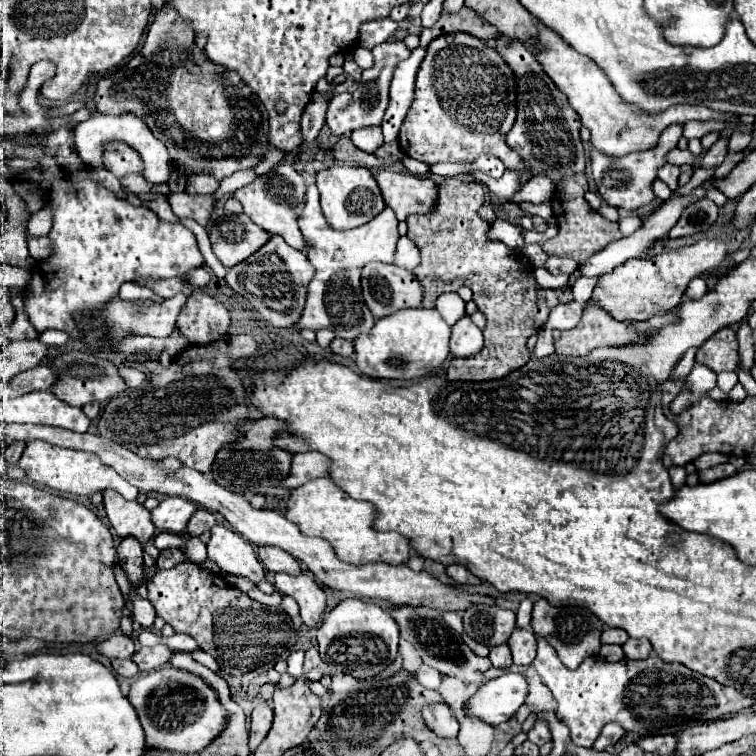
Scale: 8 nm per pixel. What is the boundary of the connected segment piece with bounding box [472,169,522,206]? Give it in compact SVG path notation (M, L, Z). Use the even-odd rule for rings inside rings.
M506 169L504 175L499 179L489 177L484 175L484 173L474 173L472 177L488 185L490 193L499 199L500 206L510 203L510 199L514 197L514 193L520 191L520 187L522 187L520 171L512 171L512 169Z

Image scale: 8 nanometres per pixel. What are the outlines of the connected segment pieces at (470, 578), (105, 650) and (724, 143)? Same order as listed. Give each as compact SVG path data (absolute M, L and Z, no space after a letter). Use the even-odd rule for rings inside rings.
M448 565L446 575L452 577L456 583L462 583L462 585L478 585L480 583L480 579L474 577L464 565Z
M120 633L110 635L104 641L96 643L96 649L98 649L100 655L106 655L110 659L114 659L114 657L130 657L136 651L132 639L128 635L120 635Z
M720 137L720 139L710 147L710 151L704 155L704 159L702 159L702 169L718 167L718 165L724 161L724 157L726 157L726 149L728 149L728 139Z

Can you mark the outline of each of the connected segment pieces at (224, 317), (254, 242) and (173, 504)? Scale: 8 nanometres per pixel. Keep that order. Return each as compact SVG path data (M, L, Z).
M198 291L188 297L186 307L178 315L176 327L192 345L208 345L228 333L230 317L216 297Z
M240 213L218 217L218 221L210 225L208 237L214 255L226 269L230 269L258 251L270 239L270 233L258 227L248 215Z
M166 497L154 511L152 511L152 523L160 531L168 533L182 533L188 527L190 517L196 513L198 505L190 503L184 497Z

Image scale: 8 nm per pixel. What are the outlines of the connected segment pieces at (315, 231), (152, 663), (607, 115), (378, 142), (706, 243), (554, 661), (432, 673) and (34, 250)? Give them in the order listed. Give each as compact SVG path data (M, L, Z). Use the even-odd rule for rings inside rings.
M308 185L306 189L306 203L304 209L298 217L298 225L302 231L302 237L306 241L306 255L310 263L314 265L316 273L310 281L308 295L306 295L306 305L302 311L302 317L294 325L296 331L302 329L332 329L336 337L342 339L356 339L362 333L368 333L374 325L374 317L364 305L360 297L360 271L362 265L370 261L382 261L382 263L392 263L394 261L394 249L398 243L398 219L394 217L394 211L386 207L378 217L368 221L362 227L350 229L350 231L334 231L318 205L320 193L316 185Z
M158 643L154 647L142 647L140 651L136 651L132 655L132 661L140 667L140 671L152 671L152 669L160 669L162 665L166 665L172 655L174 651L168 645Z
M538 21L534 37L536 37L536 51L534 51L536 59L542 63L546 75L554 81L554 85L568 97L572 109L580 115L582 125L586 125L592 131L592 145L608 157L622 157L636 149L654 147L658 143L660 133L670 123L684 123L690 119L710 121L710 119L718 119L722 115L728 121L732 119L732 125L736 125L740 121L740 115L718 113L718 111L706 109L702 105L674 105L656 117L646 117L636 107L624 103L620 99L620 95L614 91L606 73L592 59L578 55L556 31L552 31L550 27L546 27L544 23Z
M380 125L366 127L366 129L356 129L354 133L350 133L350 139L364 153L376 153L376 149L382 147L382 143L384 143Z
M712 237L672 251L662 251L654 257L630 259L624 265L616 267L612 273L606 273L598 279L592 301L606 309L618 321L646 321L654 315L664 315L666 311L672 311L680 305L680 299L694 277L718 267L726 259L726 255L728 245L722 239Z
M538 637L538 655L532 665L558 703L554 711L556 717L568 725L572 741L580 747L592 747L606 723L618 723L624 731L640 737L678 735L686 725L730 717L754 703L754 699L744 697L736 689L718 685L718 681L698 675L682 663L666 663L658 655L650 655L642 661L622 659L618 663L588 657L572 671L564 667L556 651Z
M422 665L422 667L416 671L416 677L418 677L418 681L420 681L424 687L434 689L434 691L440 689L440 683L442 683L442 679L444 679L444 675L440 675L436 669L432 669L432 667L428 667L428 665Z
M28 237L28 249L36 261L42 261L50 255L50 241L48 237Z

